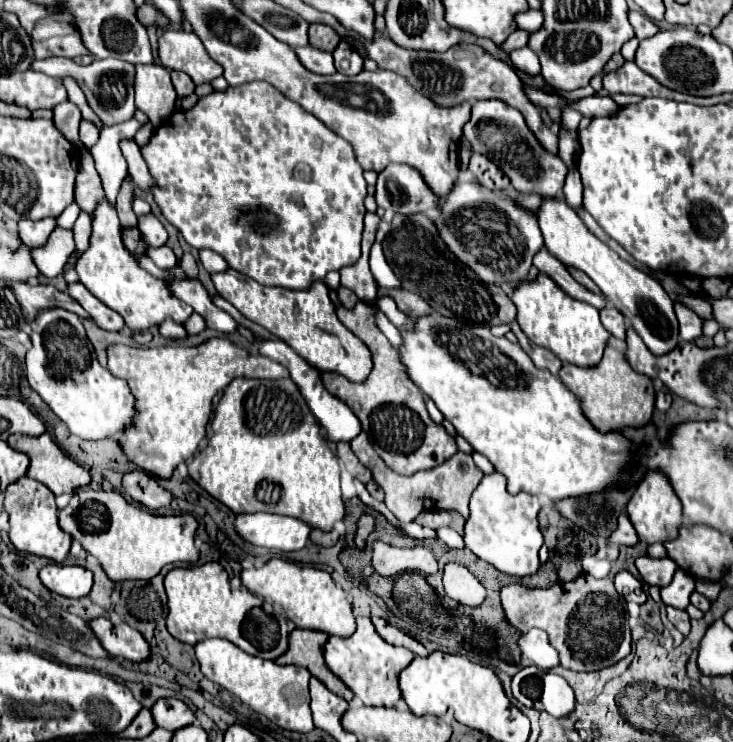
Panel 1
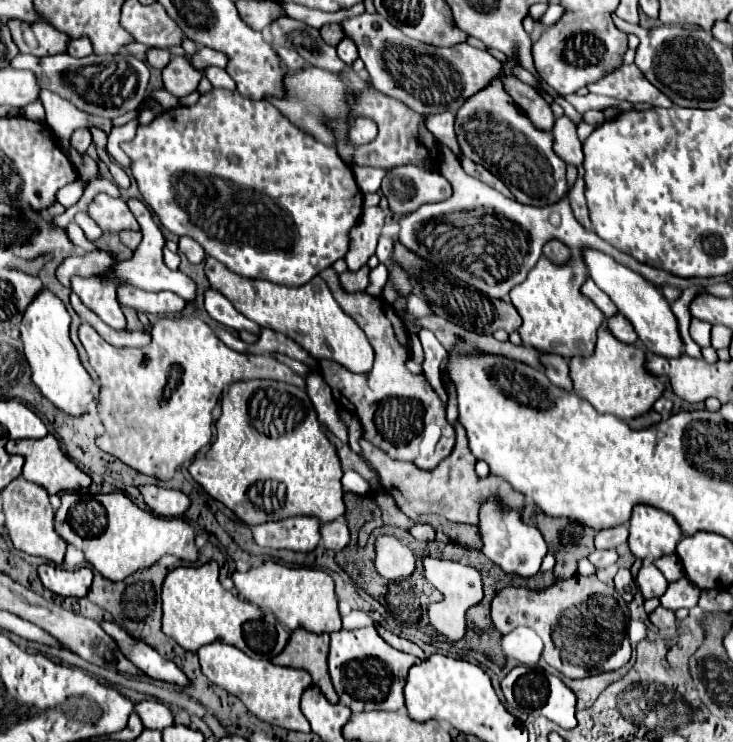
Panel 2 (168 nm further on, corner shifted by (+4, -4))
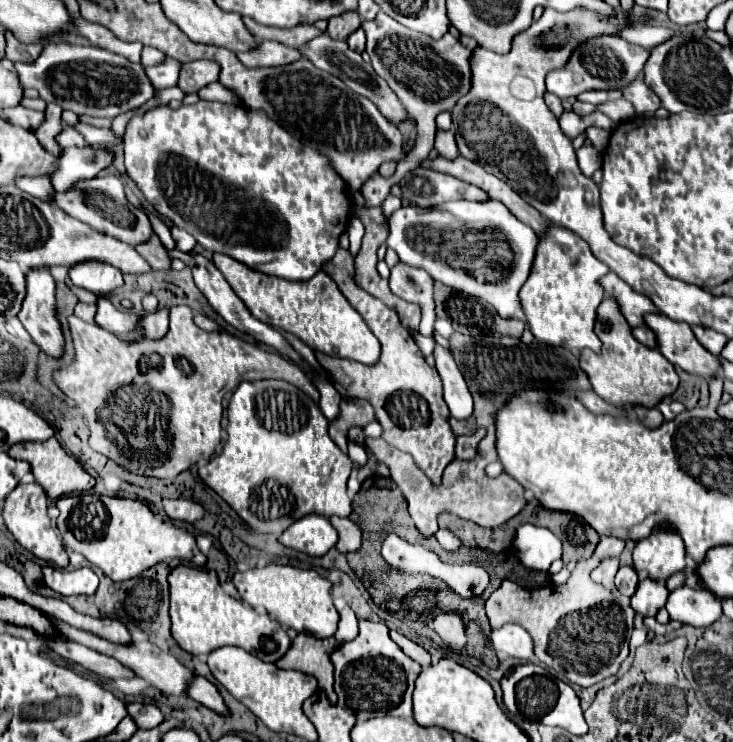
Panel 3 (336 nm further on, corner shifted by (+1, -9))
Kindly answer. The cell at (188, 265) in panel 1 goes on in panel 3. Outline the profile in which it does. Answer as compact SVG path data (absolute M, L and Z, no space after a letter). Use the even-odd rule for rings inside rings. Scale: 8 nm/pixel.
M141 207L141 209L143 210L143 212L145 212L145 214L147 214L151 222L152 228L156 235L160 238L162 244L169 251L174 250L176 248L176 243L171 235L169 228L157 216L154 216L143 207Z

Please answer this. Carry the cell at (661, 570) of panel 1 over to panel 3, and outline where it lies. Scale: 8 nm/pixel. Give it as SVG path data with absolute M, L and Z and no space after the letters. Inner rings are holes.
M645 578L637 584L637 592L631 596L631 606L641 616L655 616L659 608L665 606L669 590L665 588L663 580Z

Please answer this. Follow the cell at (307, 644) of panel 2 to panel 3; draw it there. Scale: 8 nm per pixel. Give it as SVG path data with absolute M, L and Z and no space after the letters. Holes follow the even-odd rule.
M297 634L291 642L289 652L277 662L277 668L299 670L317 678L319 688L327 692L331 704L337 704L337 694L333 692L333 664L329 660L331 652L337 648L335 638L315 638L311 634Z

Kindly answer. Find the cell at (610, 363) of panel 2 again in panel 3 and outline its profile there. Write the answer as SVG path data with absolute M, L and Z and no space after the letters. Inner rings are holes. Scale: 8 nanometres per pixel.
M603 300L597 312L597 336L603 342L601 354L591 350L581 352L581 370L589 376L593 392L613 406L645 406L655 408L663 398L671 396L679 386L679 376L669 360L659 350L649 350L631 336L629 324L623 320L613 300Z

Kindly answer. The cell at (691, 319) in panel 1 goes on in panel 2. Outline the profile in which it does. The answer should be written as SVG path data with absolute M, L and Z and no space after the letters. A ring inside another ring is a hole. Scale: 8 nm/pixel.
M692 319L692 323L690 323L690 335L700 347L710 347L710 329L712 329L712 325L704 323L700 319Z

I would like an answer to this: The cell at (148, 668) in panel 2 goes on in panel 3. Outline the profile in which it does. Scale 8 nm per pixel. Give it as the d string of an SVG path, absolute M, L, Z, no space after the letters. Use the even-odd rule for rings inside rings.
M193 676L191 682L189 682L189 686L187 686L187 690L185 690L185 694L187 694L189 698L197 700L199 704L203 704L203 706L207 706L207 708L219 712L219 714L225 714L225 712L227 712L221 694L219 694L217 688L215 688L209 680L205 680L205 678Z

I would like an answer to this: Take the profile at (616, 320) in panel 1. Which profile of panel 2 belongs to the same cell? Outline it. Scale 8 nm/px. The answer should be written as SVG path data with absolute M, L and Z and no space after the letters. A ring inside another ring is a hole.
M624 315L610 317L608 319L608 327L616 335L616 339L620 339L624 343L636 343L638 341L638 335L636 335L632 323L628 323L628 319L624 319Z

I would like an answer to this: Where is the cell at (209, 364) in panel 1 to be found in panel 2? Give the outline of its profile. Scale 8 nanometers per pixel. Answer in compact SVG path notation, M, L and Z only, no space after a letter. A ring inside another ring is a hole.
M182 315L182 317L162 317L154 323L154 339L148 347L142 349L118 349L108 345L88 323L82 323L78 329L80 343L84 345L92 369L98 373L98 417L104 425L104 433L96 439L96 445L118 457L128 467L158 477L162 481L172 479L178 465L184 461L194 459L203 447L211 443L212 439L212 411L218 403L218 397L222 389L234 381L244 379L276 379L284 383L292 383L300 389L304 389L304 379L296 375L288 365L276 361L270 355L252 355L252 353L238 353L224 345L214 331L198 317L194 315ZM168 383L168 397L164 397L164 387Z

